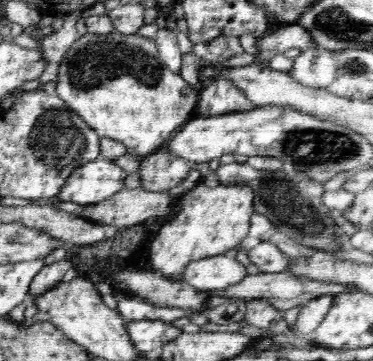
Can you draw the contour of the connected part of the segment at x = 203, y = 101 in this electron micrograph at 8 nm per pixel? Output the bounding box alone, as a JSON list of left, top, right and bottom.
[194,77,254,117]

